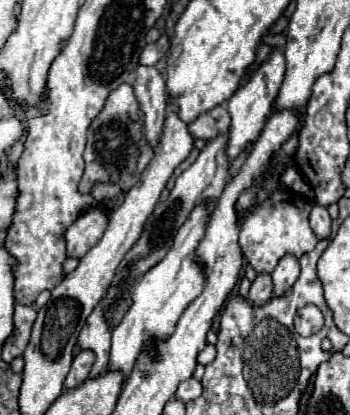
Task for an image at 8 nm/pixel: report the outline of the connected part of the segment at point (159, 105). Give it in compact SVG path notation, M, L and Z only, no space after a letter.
M138 66L134 72L134 92L144 114L144 132L148 146L156 150L162 136L162 122L166 116L166 86L162 74L154 66Z

